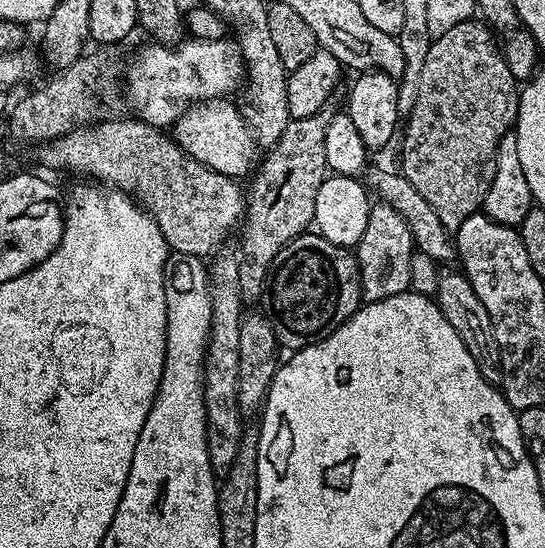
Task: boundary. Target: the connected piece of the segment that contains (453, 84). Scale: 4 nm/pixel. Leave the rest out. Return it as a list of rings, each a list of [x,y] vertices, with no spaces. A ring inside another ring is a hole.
[[[475,21],[455,24],[449,32],[432,41],[429,56],[425,56],[425,68],[421,68],[417,100],[410,114],[406,115],[401,130],[401,172],[409,184],[413,184],[413,188],[425,196],[425,201],[432,206],[433,212],[437,212],[441,224],[452,232],[461,228],[469,216],[480,213],[485,192],[489,192],[489,184],[493,184],[493,172],[497,172],[497,152],[501,140],[506,134],[512,133],[515,123],[519,121],[520,83],[507,67],[504,51],[491,35],[492,27]]]

